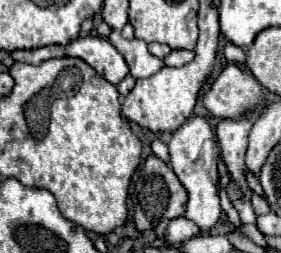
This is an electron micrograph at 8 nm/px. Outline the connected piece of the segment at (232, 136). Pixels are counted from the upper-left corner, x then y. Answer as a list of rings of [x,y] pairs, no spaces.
[[[248,118],[240,120],[222,120],[216,126],[216,138],[220,142],[220,152],[230,172],[230,178],[242,192],[242,200],[252,198],[252,190],[246,182],[246,168],[244,168],[244,154],[248,146],[248,132],[252,122]]]

